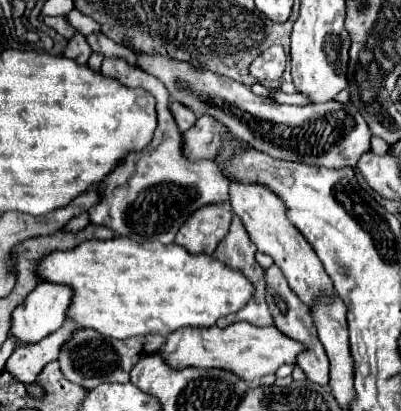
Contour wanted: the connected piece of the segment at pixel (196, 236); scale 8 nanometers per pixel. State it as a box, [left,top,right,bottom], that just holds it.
[175,201,233,253]

